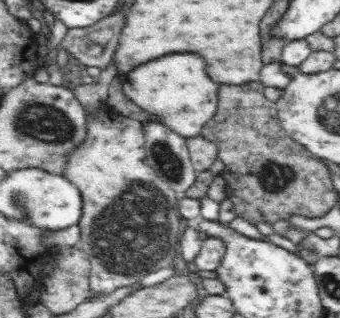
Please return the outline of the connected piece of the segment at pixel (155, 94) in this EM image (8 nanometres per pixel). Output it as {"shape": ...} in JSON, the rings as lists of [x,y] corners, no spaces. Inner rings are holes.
{"shape":[[[169,54],[147,64],[141,64],[133,72],[122,77],[123,93],[149,114],[155,114],[158,123],[163,123],[171,132],[181,137],[193,138],[202,134],[203,127],[210,121],[218,107],[220,84],[205,74],[205,60],[199,54]]]}

